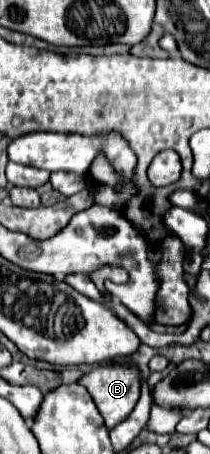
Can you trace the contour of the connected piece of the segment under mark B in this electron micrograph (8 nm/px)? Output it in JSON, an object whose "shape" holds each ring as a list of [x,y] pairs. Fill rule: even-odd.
{"shape":[[[98,365],[78,383],[92,395],[108,429],[128,419],[140,397],[140,377],[134,367]]]}

